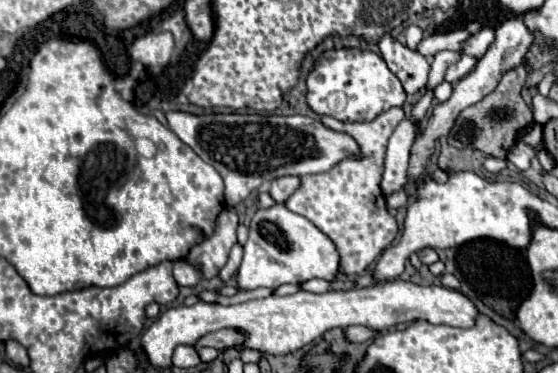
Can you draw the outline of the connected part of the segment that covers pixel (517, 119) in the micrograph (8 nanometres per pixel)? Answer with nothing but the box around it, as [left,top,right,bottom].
[448,62,532,158]

